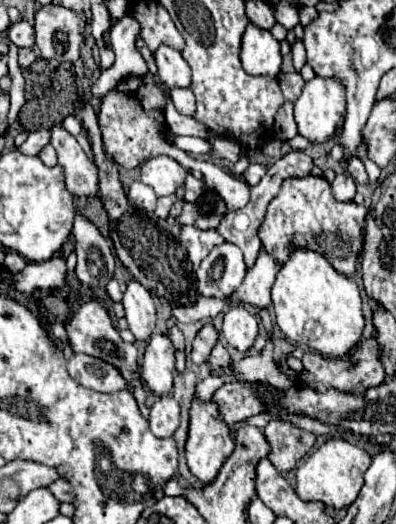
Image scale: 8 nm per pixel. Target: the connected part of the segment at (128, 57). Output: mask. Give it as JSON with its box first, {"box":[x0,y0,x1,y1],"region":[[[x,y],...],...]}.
{"box":[93,16,147,96],"region":[[[125,16],[123,20],[119,20],[113,30],[111,30],[111,44],[115,50],[115,64],[111,70],[105,70],[99,80],[93,86],[93,94],[95,96],[105,96],[113,86],[117,86],[117,82],[123,80],[123,76],[129,74],[147,74],[147,64],[143,60],[143,56],[137,52],[135,48],[135,38],[139,34],[139,24],[135,18]]]}

